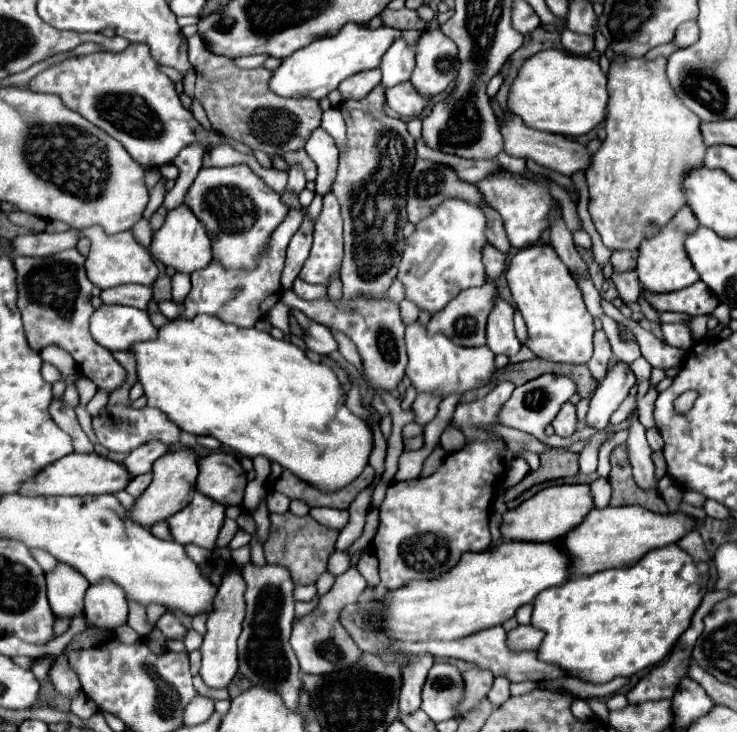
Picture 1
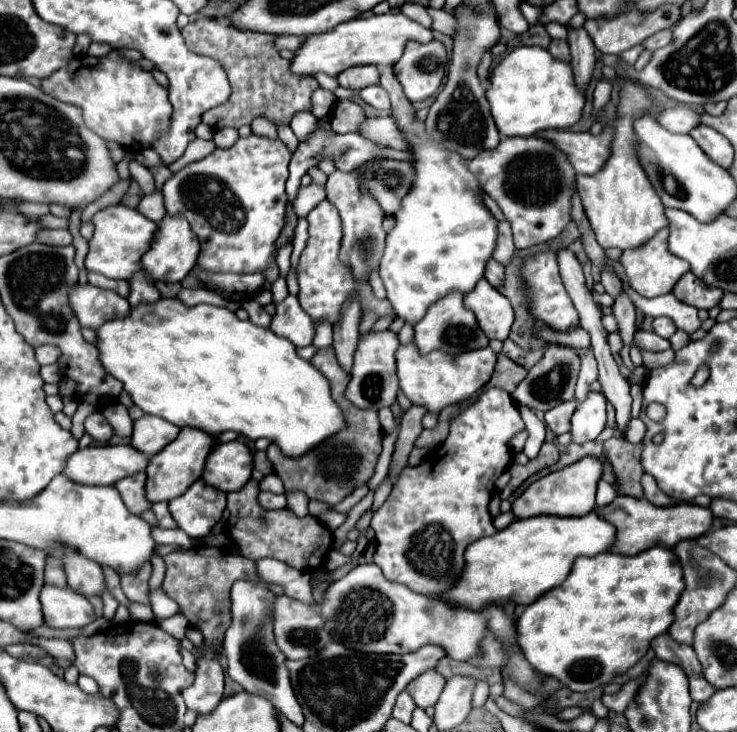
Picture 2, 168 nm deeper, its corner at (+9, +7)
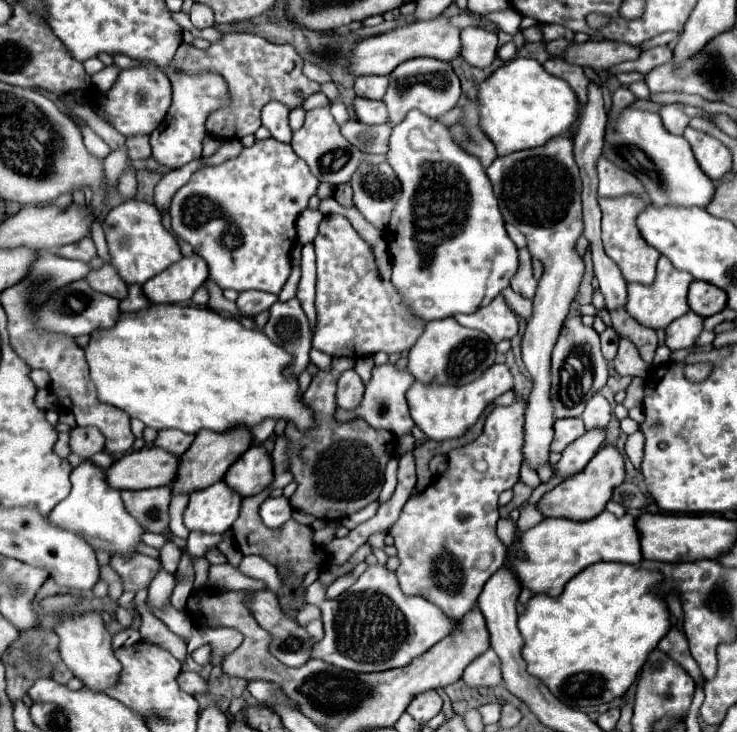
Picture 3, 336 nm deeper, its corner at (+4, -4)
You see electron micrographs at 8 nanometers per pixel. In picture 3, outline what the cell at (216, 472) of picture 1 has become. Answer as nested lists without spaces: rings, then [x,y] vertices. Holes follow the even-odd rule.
[[[252,446],[228,468],[224,482],[240,496],[254,496],[272,482],[272,458],[262,446]]]

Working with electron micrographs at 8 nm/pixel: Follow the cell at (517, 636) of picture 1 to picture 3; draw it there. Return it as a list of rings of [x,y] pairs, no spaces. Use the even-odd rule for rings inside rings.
[[[488,648],[484,654],[480,654],[476,660],[472,660],[464,674],[462,680],[468,686],[498,686],[502,684],[500,676],[500,660],[492,648]]]

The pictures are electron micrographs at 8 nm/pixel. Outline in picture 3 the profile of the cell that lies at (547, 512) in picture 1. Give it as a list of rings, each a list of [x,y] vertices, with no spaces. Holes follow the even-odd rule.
[[[604,446],[596,452],[596,456],[586,464],[584,470],[576,472],[574,476],[566,478],[562,484],[546,492],[538,502],[538,510],[546,518],[568,518],[576,522],[592,520],[604,510],[606,502],[612,498],[614,488],[620,486],[622,482],[624,482],[622,454],[614,446]]]

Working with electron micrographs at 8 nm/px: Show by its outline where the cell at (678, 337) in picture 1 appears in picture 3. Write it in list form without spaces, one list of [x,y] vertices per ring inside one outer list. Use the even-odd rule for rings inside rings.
[[[688,312],[676,318],[664,332],[666,332],[666,346],[670,350],[690,348],[694,346],[696,336],[702,332],[702,318],[694,312]]]

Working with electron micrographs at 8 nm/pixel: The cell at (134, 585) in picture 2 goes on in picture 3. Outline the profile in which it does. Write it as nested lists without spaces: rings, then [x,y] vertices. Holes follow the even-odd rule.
[[[144,554],[132,556],[132,560],[122,560],[120,556],[112,556],[110,566],[122,578],[124,592],[128,592],[128,590],[138,592],[138,590],[146,588],[160,570],[160,562],[150,556],[144,556]]]

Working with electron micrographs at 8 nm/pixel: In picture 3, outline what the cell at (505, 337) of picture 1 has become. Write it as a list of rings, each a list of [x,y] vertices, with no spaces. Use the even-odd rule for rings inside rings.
[[[496,296],[492,304],[472,312],[472,314],[456,314],[454,316],[462,326],[482,330],[490,336],[494,344],[502,340],[510,340],[518,334],[518,320],[516,314],[508,308],[502,296]]]

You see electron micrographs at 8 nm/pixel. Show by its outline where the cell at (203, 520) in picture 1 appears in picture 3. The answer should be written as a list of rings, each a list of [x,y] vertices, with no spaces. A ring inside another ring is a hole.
[[[224,482],[212,484],[190,496],[184,512],[184,526],[206,534],[224,534],[238,518],[242,496]]]

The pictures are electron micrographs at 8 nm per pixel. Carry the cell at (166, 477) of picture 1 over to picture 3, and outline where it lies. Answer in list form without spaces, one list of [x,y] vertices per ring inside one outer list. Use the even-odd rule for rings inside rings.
[[[236,428],[236,430],[226,432],[226,434],[208,432],[208,430],[198,432],[192,446],[188,448],[188,452],[180,456],[176,478],[170,484],[172,494],[192,494],[196,490],[202,490],[202,488],[208,488],[208,486],[220,482],[224,478],[228,466],[232,462],[236,462],[250,448],[250,442],[248,442],[250,438],[252,436],[250,436],[248,428]]]

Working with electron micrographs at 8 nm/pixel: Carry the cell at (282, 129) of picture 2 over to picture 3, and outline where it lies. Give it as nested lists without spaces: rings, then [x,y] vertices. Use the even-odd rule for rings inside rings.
[[[268,102],[262,108],[262,126],[266,126],[272,134],[272,138],[280,142],[292,140],[292,130],[288,126],[288,108],[280,102]]]

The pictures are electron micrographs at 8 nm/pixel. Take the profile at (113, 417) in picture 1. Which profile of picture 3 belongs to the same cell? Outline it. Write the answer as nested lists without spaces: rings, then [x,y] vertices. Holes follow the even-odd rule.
[[[76,426],[70,432],[70,448],[72,448],[74,454],[78,454],[82,458],[90,458],[92,454],[102,452],[104,444],[106,444],[106,440],[104,440],[104,436],[100,436],[98,428]]]

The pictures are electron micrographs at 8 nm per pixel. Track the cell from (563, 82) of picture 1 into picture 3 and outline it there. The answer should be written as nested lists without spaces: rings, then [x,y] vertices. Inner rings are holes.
[[[514,58],[488,76],[480,84],[478,104],[480,126],[494,142],[498,156],[544,146],[552,136],[570,132],[580,114],[576,92],[572,92],[564,80],[548,74],[542,64],[532,58]]]

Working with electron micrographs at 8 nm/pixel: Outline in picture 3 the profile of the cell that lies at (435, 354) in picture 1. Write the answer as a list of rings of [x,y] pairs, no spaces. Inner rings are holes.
[[[492,364],[480,380],[464,386],[452,384],[420,384],[414,380],[412,388],[408,390],[408,406],[414,424],[430,438],[430,440],[448,440],[462,436],[484,412],[488,404],[492,404],[500,394],[512,390],[512,374],[504,364]]]

